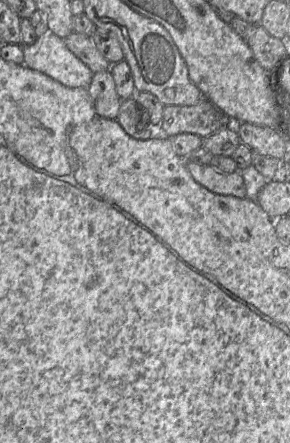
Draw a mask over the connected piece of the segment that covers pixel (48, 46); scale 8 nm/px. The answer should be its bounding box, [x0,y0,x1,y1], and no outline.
[22,32,93,88]

